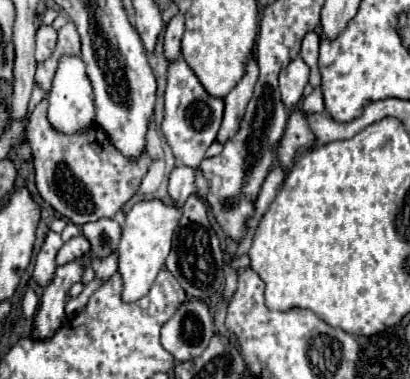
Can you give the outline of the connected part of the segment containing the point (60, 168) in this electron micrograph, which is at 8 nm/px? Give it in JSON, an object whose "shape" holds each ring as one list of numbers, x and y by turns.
{"shape":[[42,100,32,110,26,126,26,138,34,154,36,190,40,198,76,226,96,222,100,218,114,218,116,212,122,210,122,206,136,194,150,164,148,154,134,160,122,156,98,126,72,136,60,134,50,128,46,108,48,102]]}

